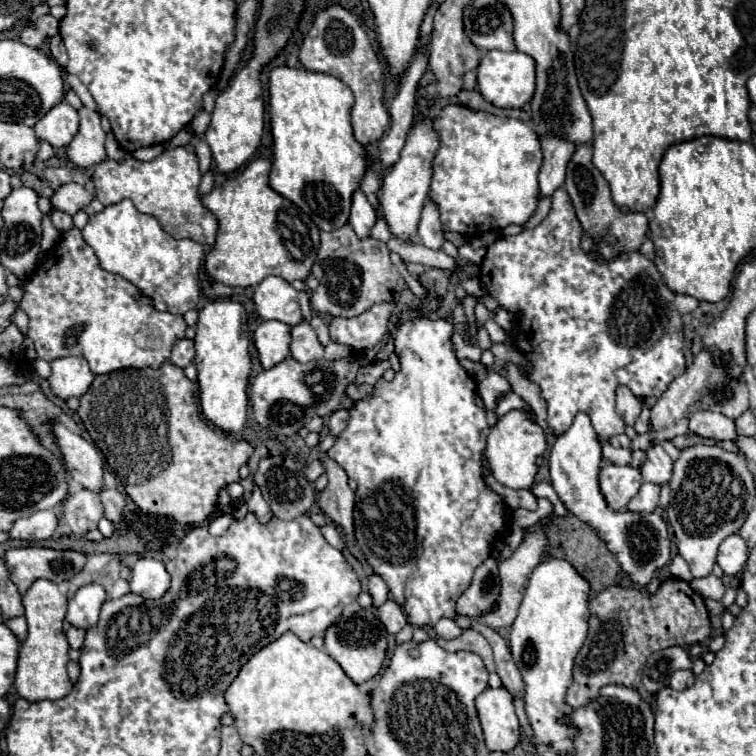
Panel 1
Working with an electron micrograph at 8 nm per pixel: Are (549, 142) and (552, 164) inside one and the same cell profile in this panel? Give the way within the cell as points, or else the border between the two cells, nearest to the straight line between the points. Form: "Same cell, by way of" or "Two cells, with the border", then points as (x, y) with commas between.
Same cell, by way of (549, 160)

